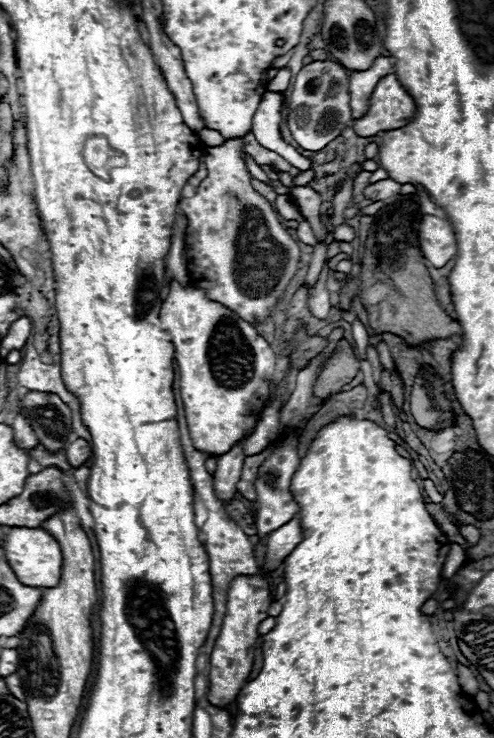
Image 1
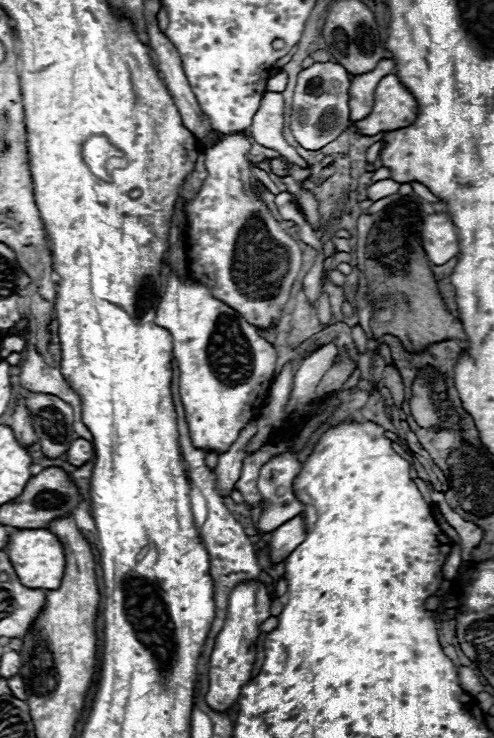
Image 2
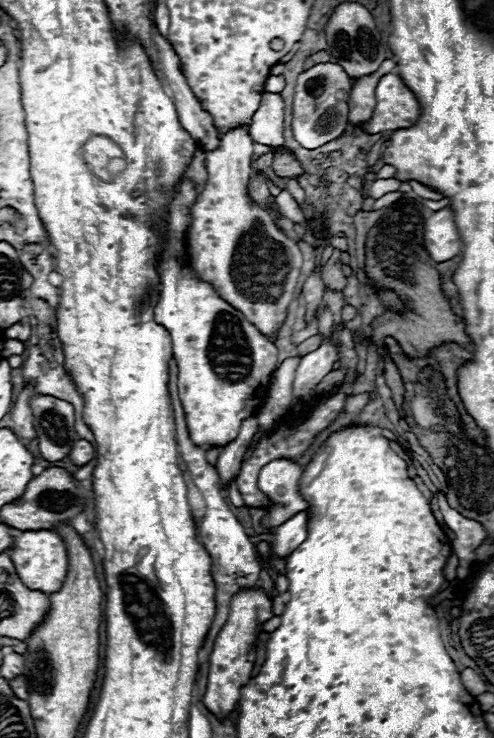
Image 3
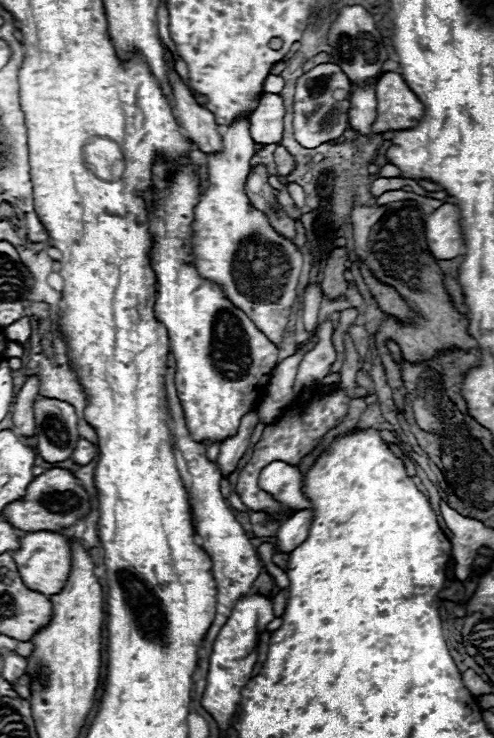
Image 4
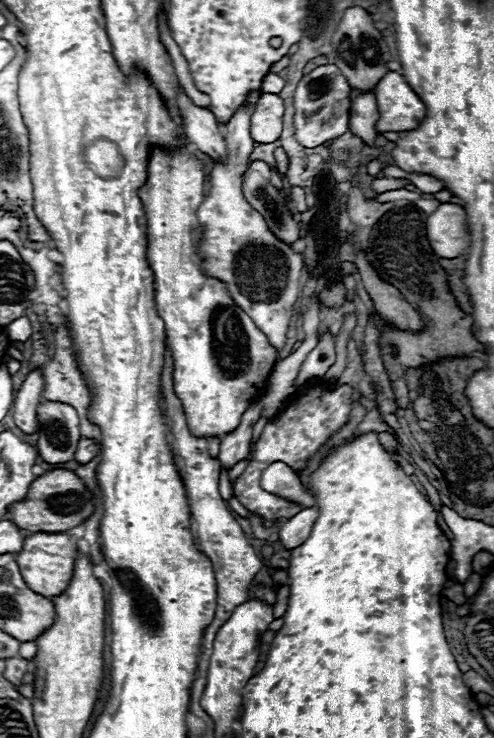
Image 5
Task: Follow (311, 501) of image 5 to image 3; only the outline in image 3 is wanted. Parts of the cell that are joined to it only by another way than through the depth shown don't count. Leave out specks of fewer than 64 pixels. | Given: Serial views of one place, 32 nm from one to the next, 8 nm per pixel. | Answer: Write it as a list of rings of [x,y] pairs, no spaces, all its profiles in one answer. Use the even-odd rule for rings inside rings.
[[[276,458],[260,470],[258,488],[274,504],[260,522],[264,528],[276,528],[290,520],[290,516],[306,510],[306,502],[298,496],[300,472],[300,464],[288,458]]]

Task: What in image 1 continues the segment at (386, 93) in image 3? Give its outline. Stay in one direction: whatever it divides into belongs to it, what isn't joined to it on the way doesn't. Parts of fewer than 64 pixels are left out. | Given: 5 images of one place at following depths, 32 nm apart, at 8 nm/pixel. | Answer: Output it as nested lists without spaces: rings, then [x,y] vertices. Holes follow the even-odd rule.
[[[388,74],[378,80],[368,112],[362,118],[352,120],[352,130],[358,136],[374,136],[386,128],[402,128],[402,124],[408,124],[414,118],[414,112],[414,98],[398,84],[394,74]]]

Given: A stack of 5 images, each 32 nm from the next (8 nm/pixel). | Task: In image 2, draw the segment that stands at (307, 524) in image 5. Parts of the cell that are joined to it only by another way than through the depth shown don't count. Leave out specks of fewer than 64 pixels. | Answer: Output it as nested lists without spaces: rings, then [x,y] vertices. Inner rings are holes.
[[[294,516],[292,520],[288,520],[286,524],[282,524],[280,528],[276,528],[270,534],[270,542],[268,542],[268,558],[272,564],[282,562],[298,544],[302,544],[302,540],[306,538],[306,532],[302,528],[302,516]]]

